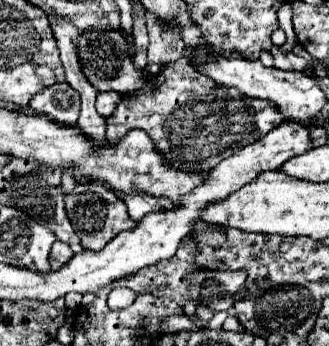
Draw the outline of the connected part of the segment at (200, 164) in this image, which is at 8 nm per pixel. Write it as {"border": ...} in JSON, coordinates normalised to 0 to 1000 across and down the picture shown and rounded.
{"border":[[[556,162],[538,179],[495,191],[489,208],[459,220],[422,260],[368,277],[362,306],[350,312],[350,329],[325,341],[325,405],[337,399],[331,410],[356,410],[398,370],[435,370],[471,410],[477,434],[508,445],[502,451],[508,468],[520,468],[526,480],[538,480],[562,497],[593,497],[593,491],[611,497],[611,491],[653,486],[678,457],[714,445],[745,416],[781,410],[787,399],[799,399],[818,376],[830,376],[854,353],[860,353],[860,335],[836,318],[836,306],[824,295],[751,283],[751,277],[726,272],[714,254],[666,249],[660,237],[641,237],[641,225],[599,208],[581,191],[574,168]]]}

